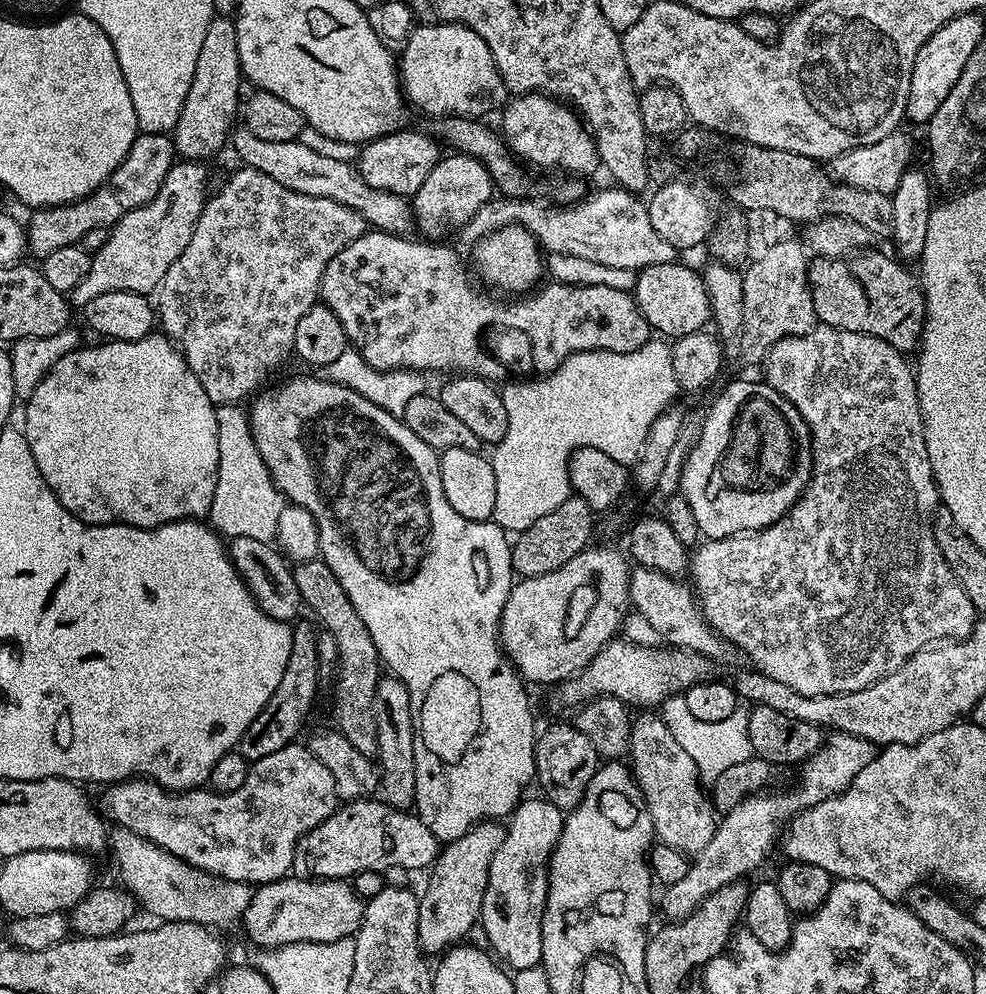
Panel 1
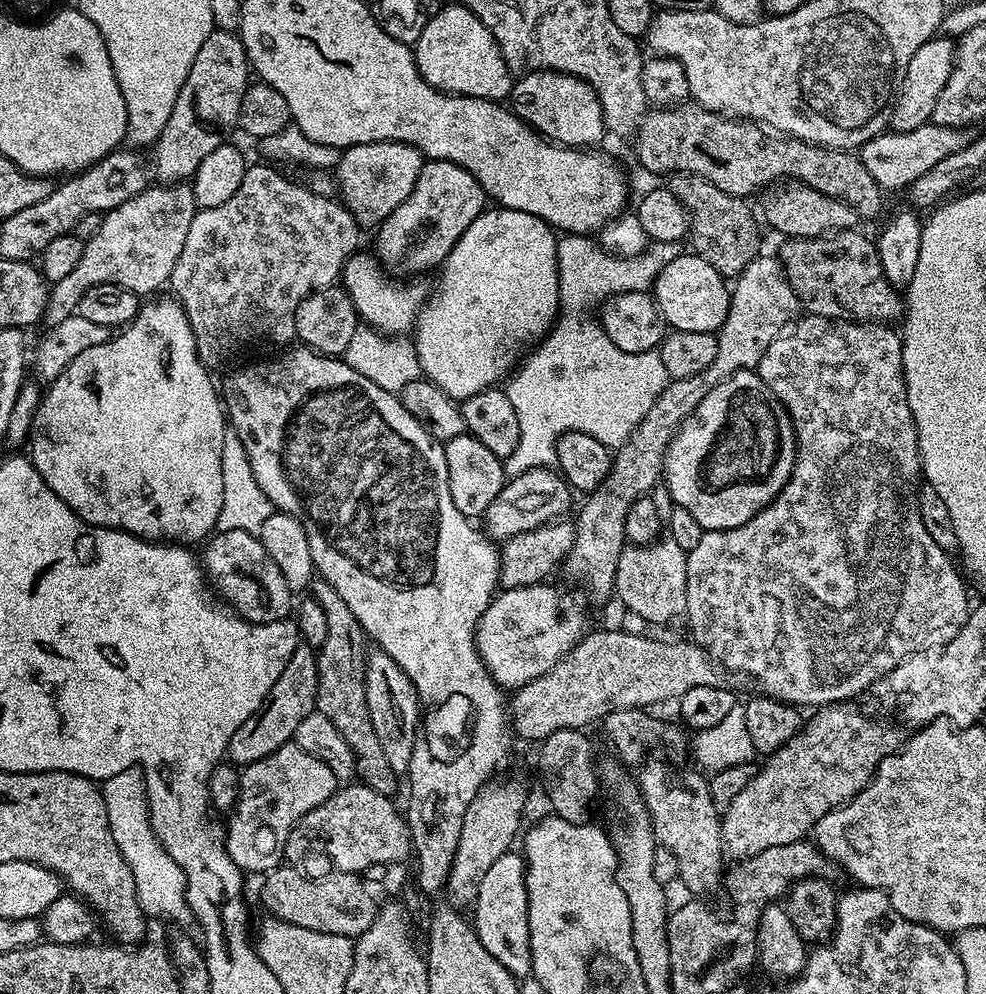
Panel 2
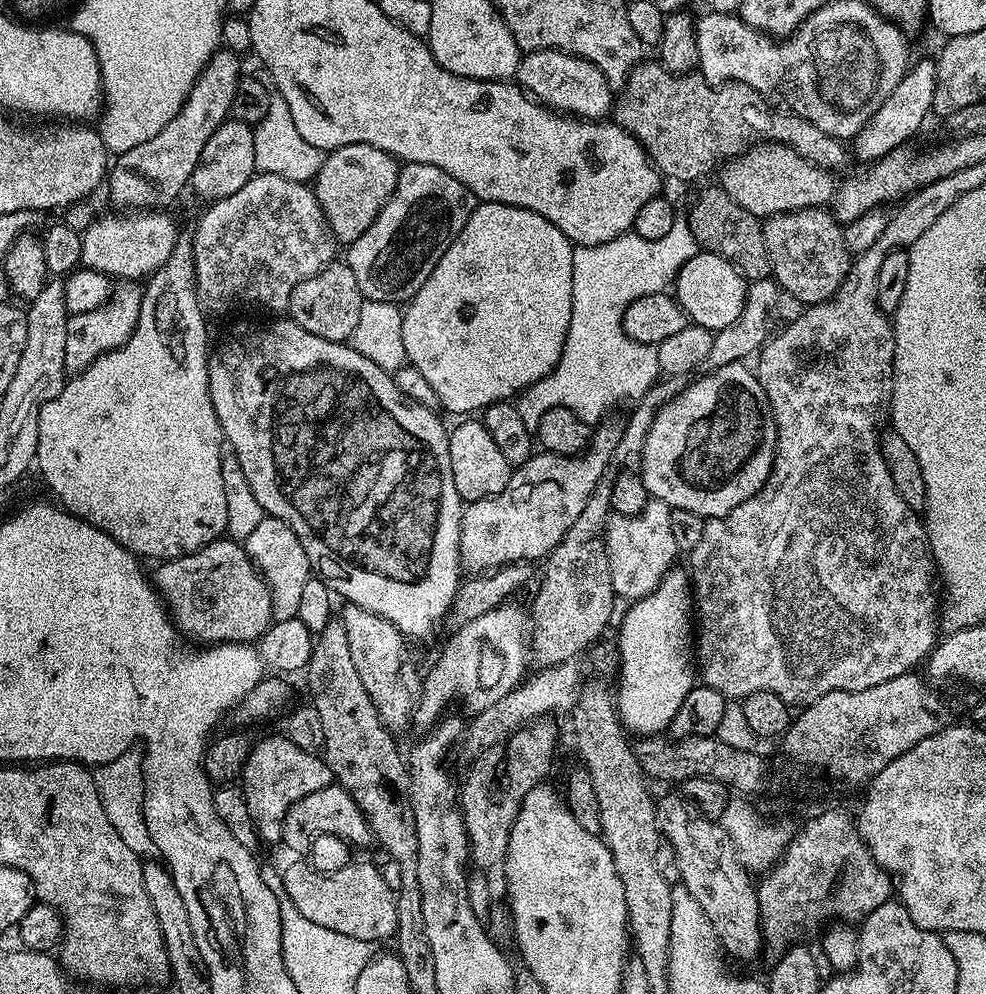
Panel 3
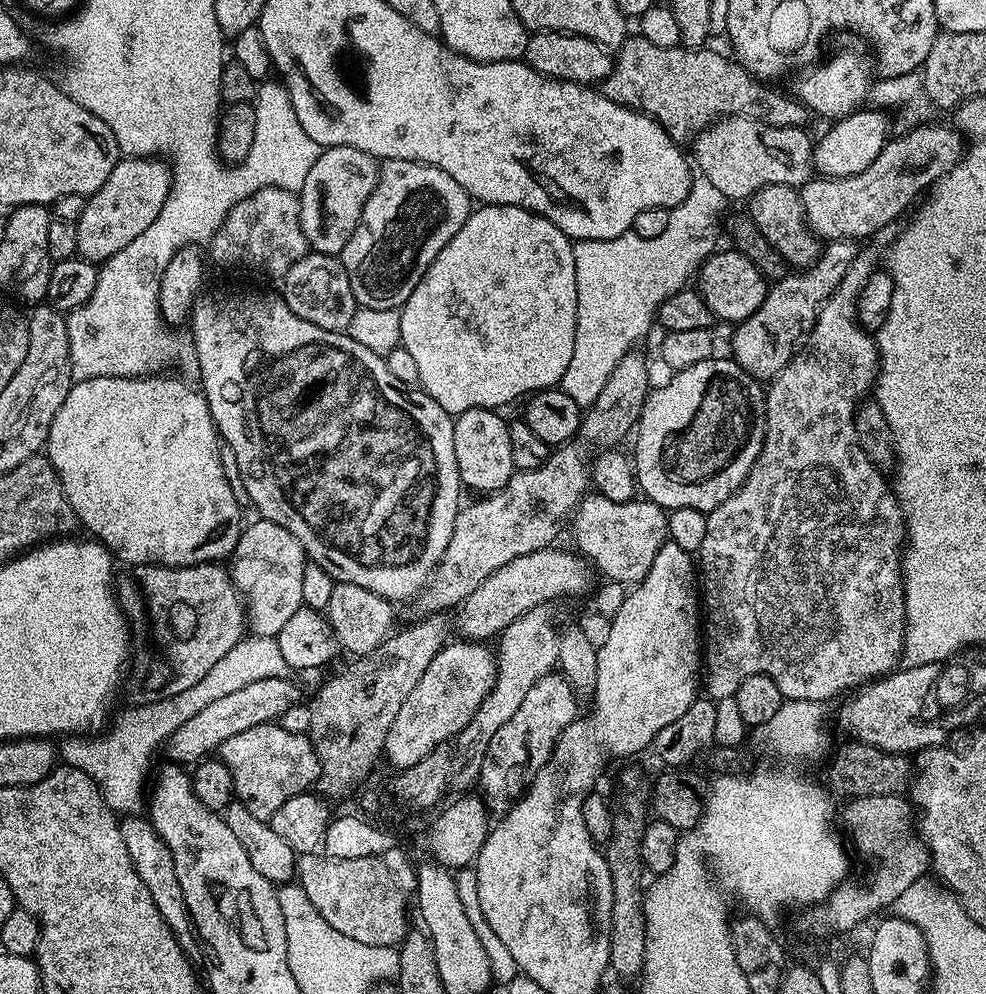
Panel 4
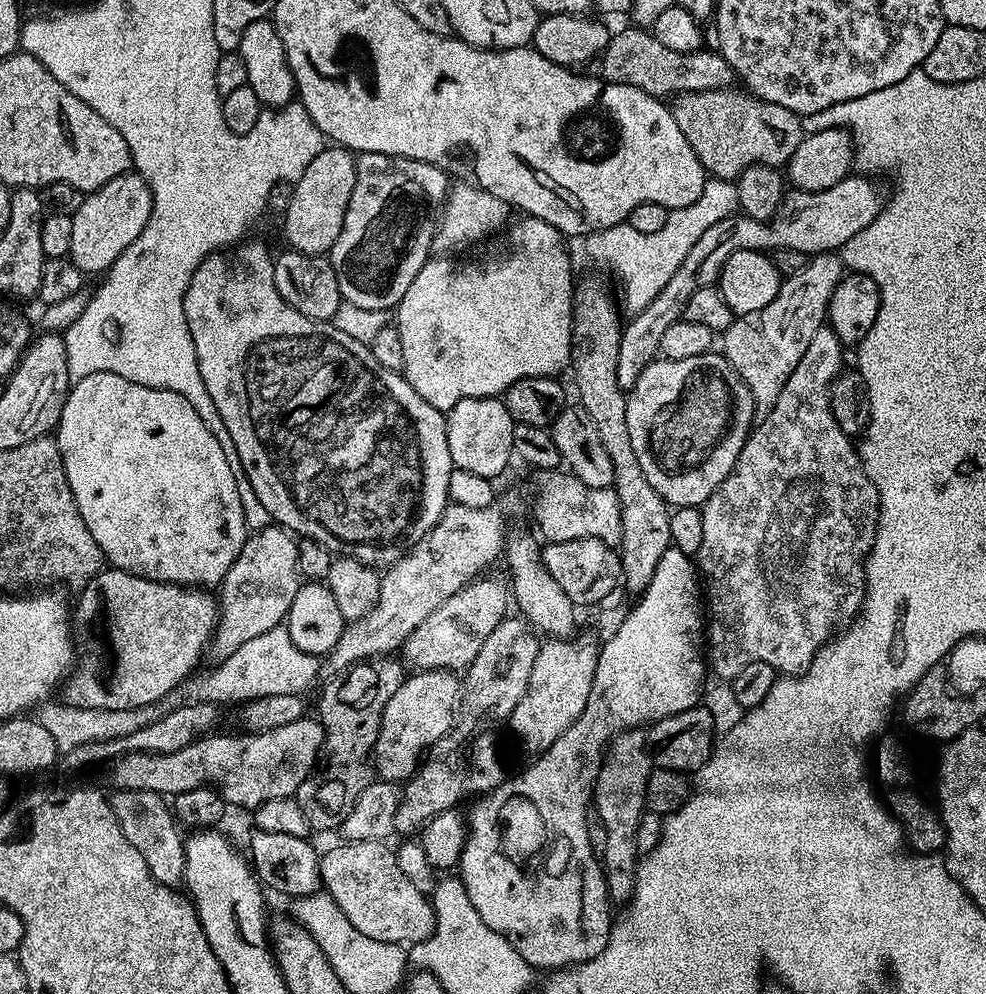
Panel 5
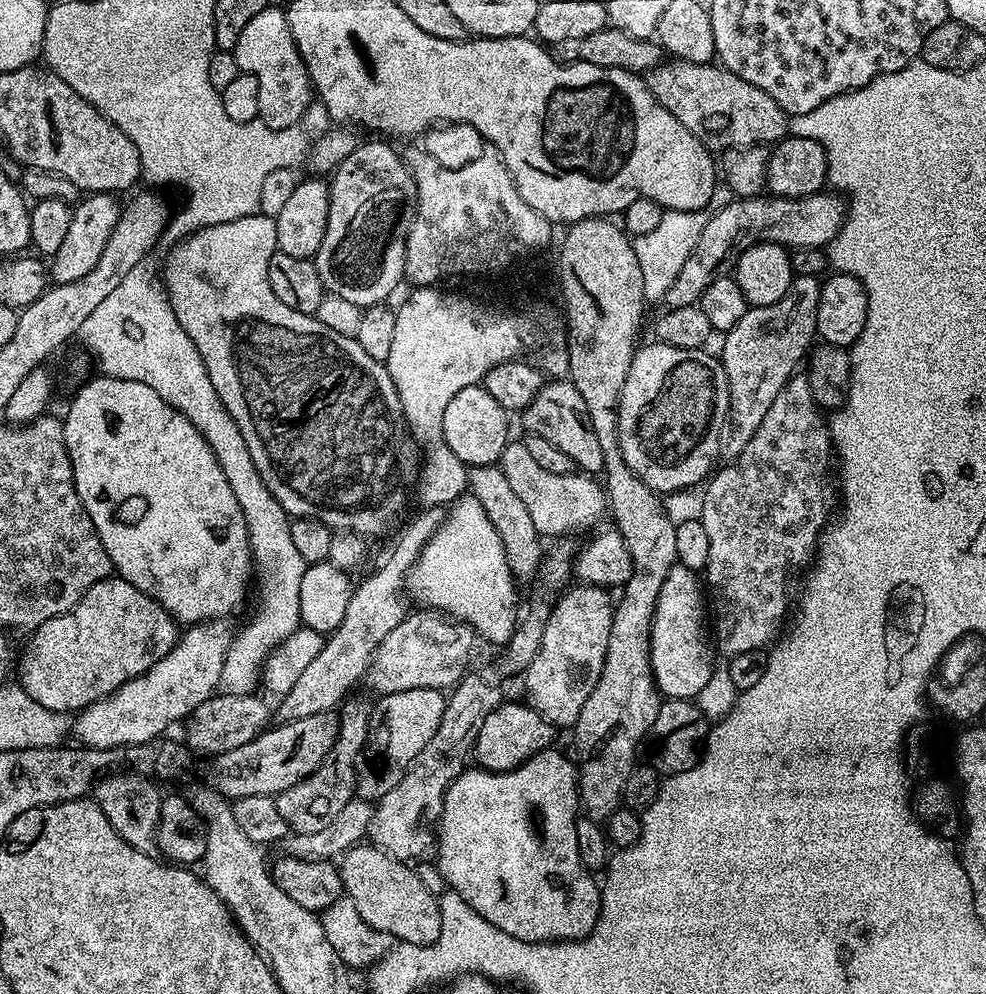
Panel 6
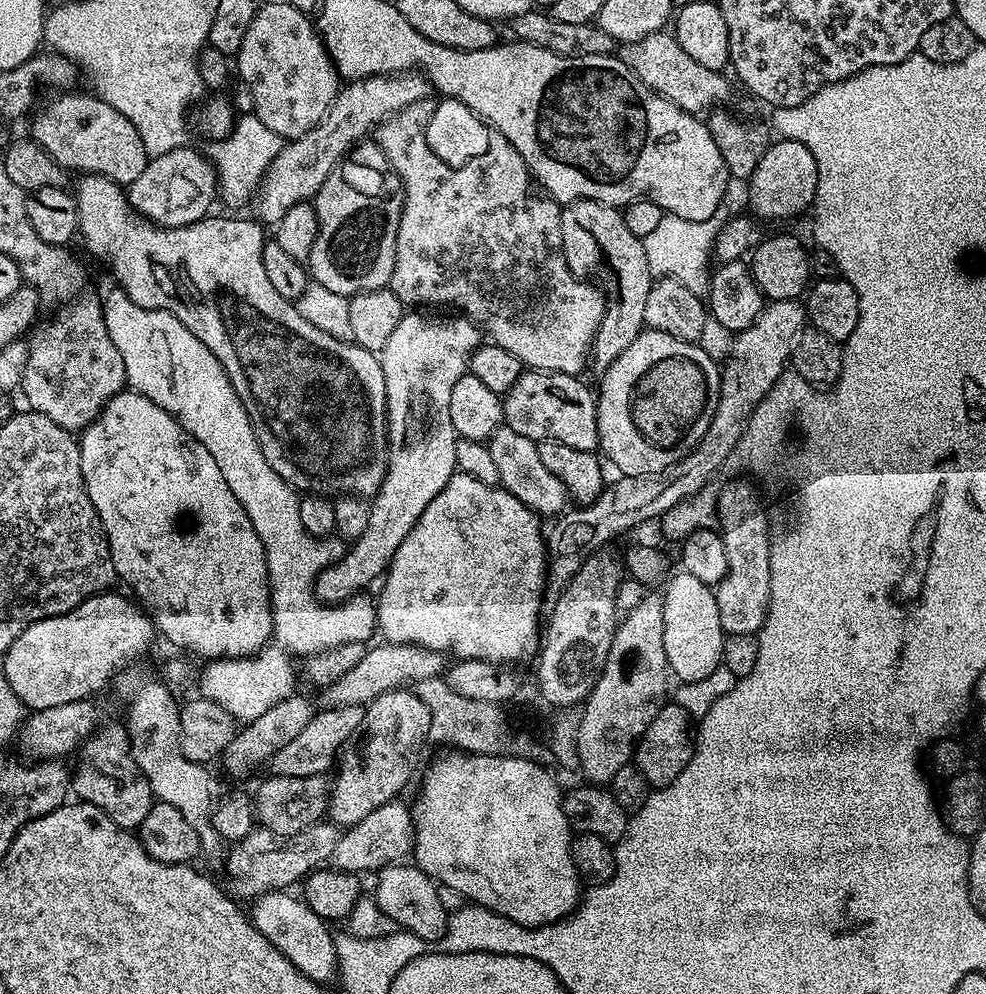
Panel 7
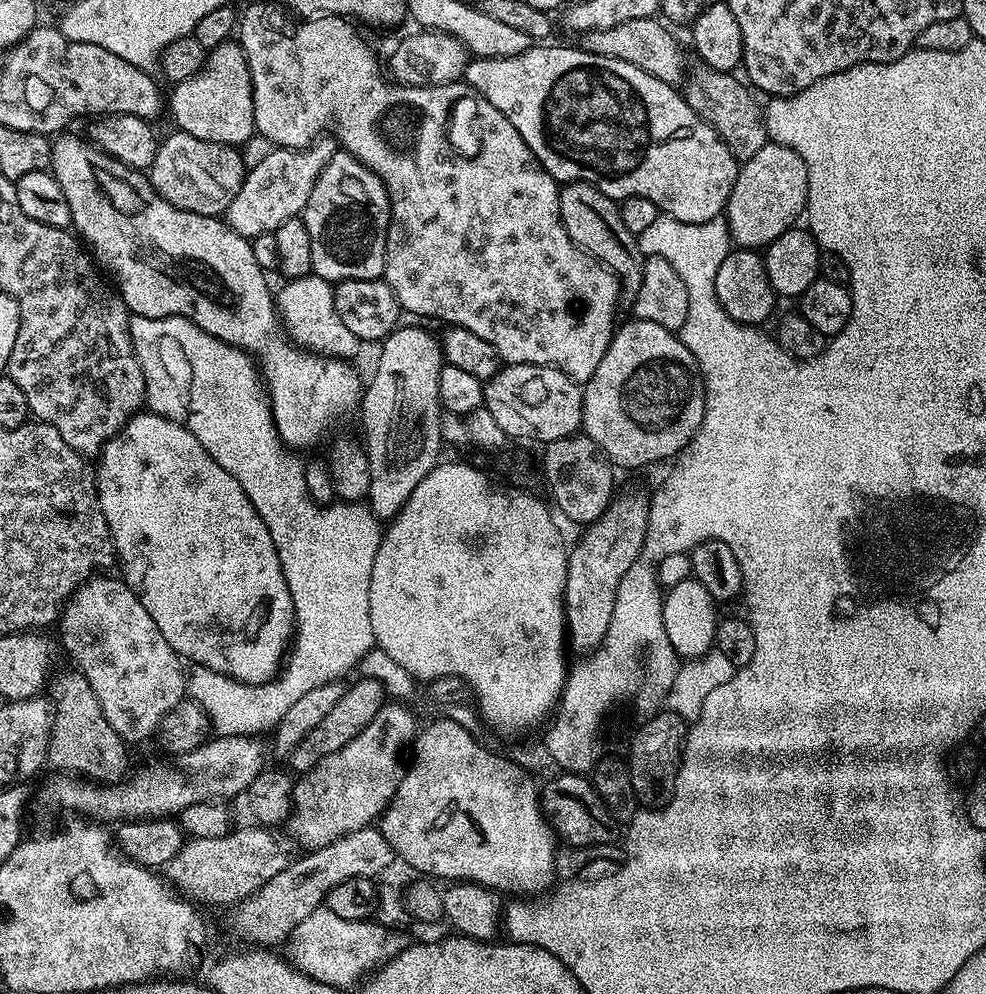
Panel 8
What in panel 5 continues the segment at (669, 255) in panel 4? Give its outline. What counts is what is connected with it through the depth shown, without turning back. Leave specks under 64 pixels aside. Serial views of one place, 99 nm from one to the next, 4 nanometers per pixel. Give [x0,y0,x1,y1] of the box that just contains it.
[583,178,739,314]

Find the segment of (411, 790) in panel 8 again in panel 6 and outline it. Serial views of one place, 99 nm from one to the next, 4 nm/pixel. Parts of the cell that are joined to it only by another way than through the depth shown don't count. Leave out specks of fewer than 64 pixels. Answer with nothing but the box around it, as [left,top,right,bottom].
[434,747,601,942]

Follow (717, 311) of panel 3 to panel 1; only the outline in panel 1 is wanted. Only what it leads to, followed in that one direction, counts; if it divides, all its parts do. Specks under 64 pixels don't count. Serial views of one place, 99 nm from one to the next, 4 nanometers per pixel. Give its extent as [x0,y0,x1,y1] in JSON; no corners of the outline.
[634,263,712,338]

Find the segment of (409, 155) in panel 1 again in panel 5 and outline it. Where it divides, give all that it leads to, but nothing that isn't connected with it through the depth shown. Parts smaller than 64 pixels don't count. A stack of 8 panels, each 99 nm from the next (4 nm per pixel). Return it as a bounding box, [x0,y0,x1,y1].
[284,146,357,256]

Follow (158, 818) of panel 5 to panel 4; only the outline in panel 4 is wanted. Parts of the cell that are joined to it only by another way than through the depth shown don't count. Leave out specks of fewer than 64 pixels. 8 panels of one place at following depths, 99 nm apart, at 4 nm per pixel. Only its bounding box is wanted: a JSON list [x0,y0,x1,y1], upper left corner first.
[120,814,198,958]

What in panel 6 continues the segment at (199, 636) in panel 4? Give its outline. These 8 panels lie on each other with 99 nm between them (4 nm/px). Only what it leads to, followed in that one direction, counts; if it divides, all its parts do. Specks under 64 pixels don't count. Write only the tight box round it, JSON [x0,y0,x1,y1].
[20,574,178,714]

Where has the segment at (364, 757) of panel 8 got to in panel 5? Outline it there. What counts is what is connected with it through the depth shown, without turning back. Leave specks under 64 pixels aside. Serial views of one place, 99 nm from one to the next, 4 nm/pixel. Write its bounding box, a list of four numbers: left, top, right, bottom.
[374,670,462,782]

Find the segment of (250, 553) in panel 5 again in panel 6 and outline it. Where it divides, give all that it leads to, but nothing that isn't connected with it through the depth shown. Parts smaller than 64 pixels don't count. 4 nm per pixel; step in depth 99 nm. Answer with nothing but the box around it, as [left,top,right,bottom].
[74,622,233,748]

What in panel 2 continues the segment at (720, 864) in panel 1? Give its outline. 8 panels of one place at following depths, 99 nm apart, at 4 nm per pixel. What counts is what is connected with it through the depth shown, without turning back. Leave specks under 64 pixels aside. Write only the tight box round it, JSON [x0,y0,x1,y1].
[720,702,902,858]

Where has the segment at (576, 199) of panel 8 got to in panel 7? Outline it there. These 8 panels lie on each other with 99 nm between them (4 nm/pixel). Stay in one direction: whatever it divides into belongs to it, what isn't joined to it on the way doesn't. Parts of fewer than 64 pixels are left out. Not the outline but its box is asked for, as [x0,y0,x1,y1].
[560,200,654,370]

